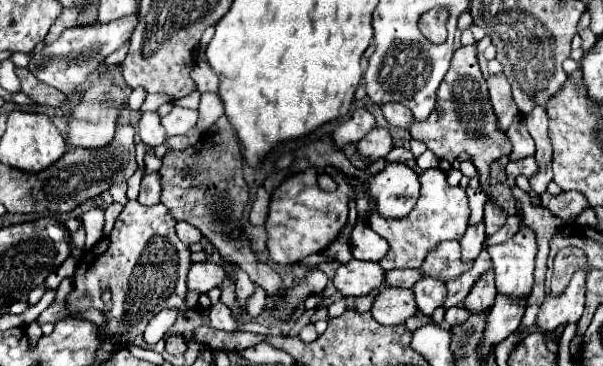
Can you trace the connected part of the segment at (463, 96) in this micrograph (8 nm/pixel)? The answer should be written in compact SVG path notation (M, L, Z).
M474 45L460 47L454 53L452 65L450 65L442 85L438 87L436 95L438 95L436 109L430 113L430 117L426 121L414 123L408 129L412 139L426 143L426 147L438 159L446 159L448 163L452 163L458 155L466 153L478 169L482 189L488 191L492 161L496 161L502 155L510 155L512 147L510 147L508 135L504 131L500 131L500 127L498 127L498 117L496 117L496 113L490 105L488 85L486 85L486 79L480 73Z

